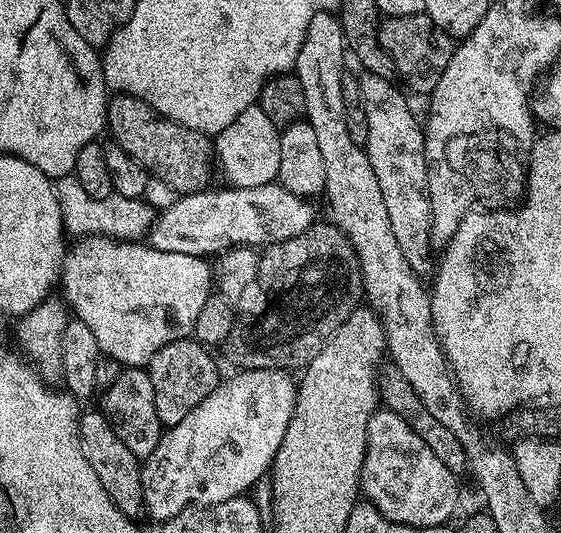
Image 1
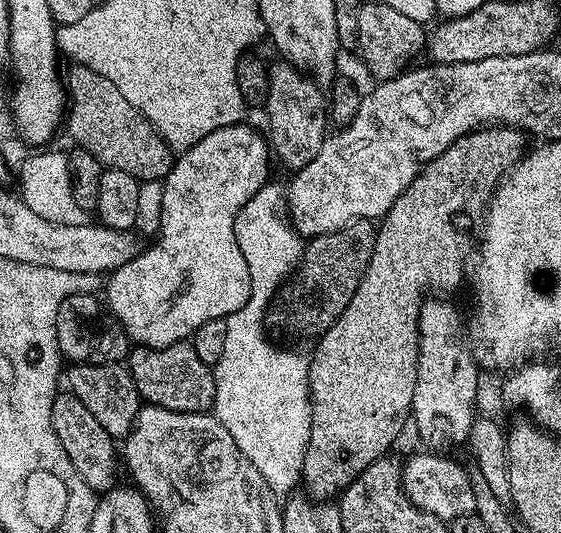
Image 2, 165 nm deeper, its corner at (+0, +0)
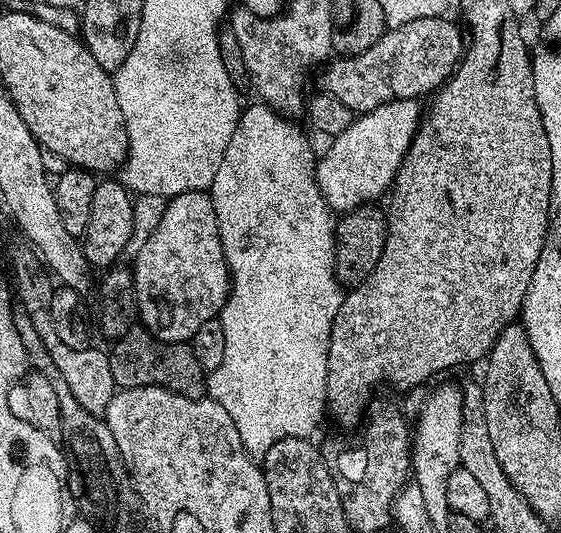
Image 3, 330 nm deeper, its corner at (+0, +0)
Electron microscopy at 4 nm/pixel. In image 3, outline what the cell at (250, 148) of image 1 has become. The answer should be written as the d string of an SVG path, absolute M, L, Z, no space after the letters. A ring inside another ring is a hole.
M202 191L171 197L166 206L166 214L162 214L162 222L158 222L154 234L150 234L146 246L142 246L131 265L131 270L136 283L136 310L139 323L159 340L183 344L191 341L198 326L217 319L228 301L230 273L222 250L222 238L218 234L218 222L211 195L207 191Z

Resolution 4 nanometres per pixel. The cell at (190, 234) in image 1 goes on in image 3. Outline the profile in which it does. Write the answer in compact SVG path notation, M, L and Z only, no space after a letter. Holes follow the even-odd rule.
M419 99L395 100L357 115L351 123L341 127L344 129L337 134L336 141L316 161L316 181L333 213L347 214L355 208L371 205L391 189L421 119Z

